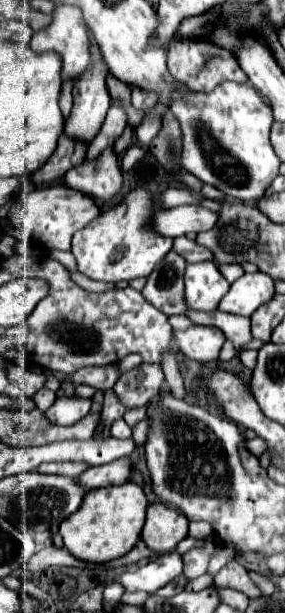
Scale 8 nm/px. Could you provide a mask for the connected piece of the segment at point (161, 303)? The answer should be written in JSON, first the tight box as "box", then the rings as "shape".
{"box":[143,252,187,314],"shape":[[[169,252],[163,262],[151,272],[151,278],[147,278],[147,284],[143,288],[143,298],[153,304],[157,310],[171,314],[183,314],[187,310],[185,296],[183,296],[183,270],[185,260]]]}

